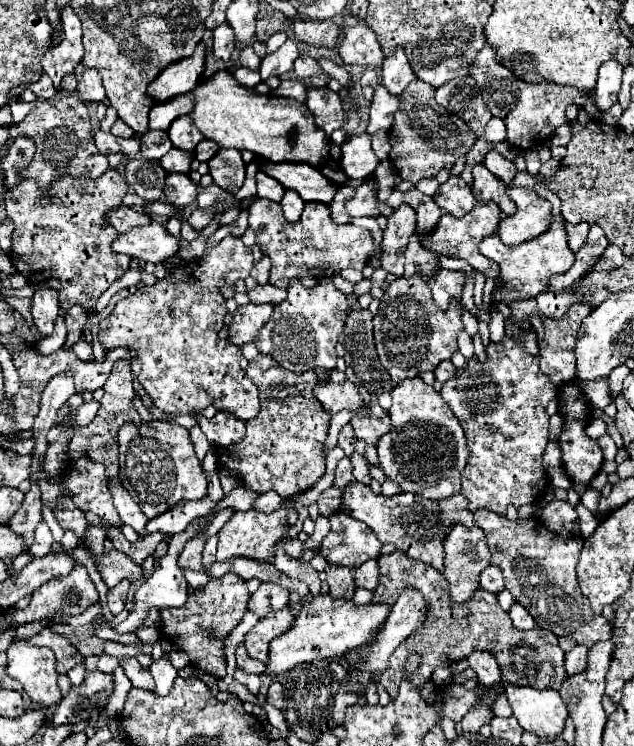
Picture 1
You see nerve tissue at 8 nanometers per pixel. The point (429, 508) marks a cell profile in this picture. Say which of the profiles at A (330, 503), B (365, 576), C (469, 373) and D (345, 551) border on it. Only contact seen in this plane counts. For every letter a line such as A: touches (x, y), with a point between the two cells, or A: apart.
A: touches (340, 499)
B: apart
C: touches (467, 502)
D: touches (368, 526)

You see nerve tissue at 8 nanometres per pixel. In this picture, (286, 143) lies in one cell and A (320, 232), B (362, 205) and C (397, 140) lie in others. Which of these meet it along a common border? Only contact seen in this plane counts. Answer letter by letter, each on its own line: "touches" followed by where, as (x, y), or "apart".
A: apart
B: apart
C: apart

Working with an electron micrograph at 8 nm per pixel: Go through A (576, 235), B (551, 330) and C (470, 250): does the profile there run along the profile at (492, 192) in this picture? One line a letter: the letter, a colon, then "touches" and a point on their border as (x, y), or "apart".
A: apart
B: apart
C: touches (492, 203)

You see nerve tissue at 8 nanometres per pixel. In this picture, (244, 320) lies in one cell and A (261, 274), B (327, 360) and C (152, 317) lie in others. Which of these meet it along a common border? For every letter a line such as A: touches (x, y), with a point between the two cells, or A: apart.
A: apart
B: touches (264, 323)
C: touches (233, 343)

